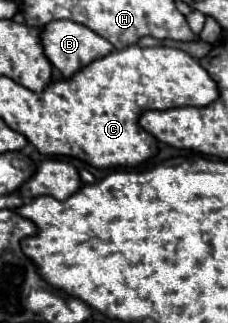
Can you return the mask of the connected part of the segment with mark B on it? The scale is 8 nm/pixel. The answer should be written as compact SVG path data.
M54 20L46 24L42 42L46 56L66 80L80 68L92 64L92 60L98 60L114 50L108 40L72 20Z

